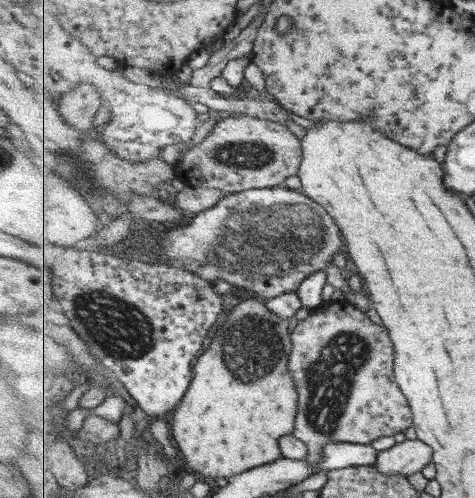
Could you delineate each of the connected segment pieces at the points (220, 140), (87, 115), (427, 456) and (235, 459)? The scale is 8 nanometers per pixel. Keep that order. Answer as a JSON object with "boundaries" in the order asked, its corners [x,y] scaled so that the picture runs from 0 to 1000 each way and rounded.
{"boundaries":[[[[486,229],[461,239],[432,281],[402,295],[366,335],[371,357],[392,373],[501,388],[531,378],[598,373],[608,353],[627,353],[638,311],[634,279],[602,249]]],[[[168,169],[122,203],[126,229],[149,253],[187,271],[208,217],[221,207],[213,187],[194,169]]],[[[874,882],[851,884],[817,904],[796,908],[789,940],[811,954],[861,960],[907,930],[914,930],[912,900],[893,886]]],[[[520,600],[472,639],[440,699],[415,723],[408,765],[381,803],[371,829],[360,831],[360,865],[392,926],[392,938],[448,964],[486,960],[537,938],[596,920],[589,884],[615,873],[623,857],[629,789],[613,747],[604,743],[615,713],[617,647],[571,627],[541,600]]]]}

